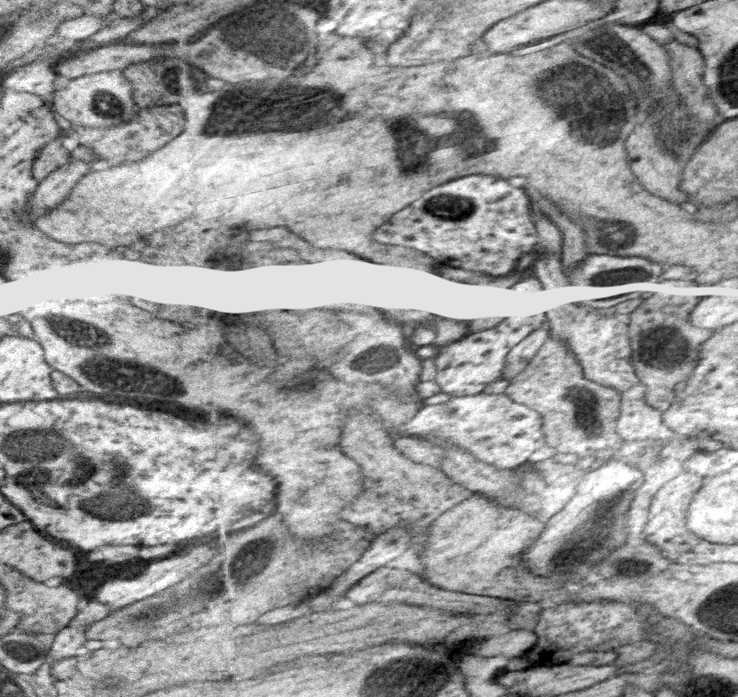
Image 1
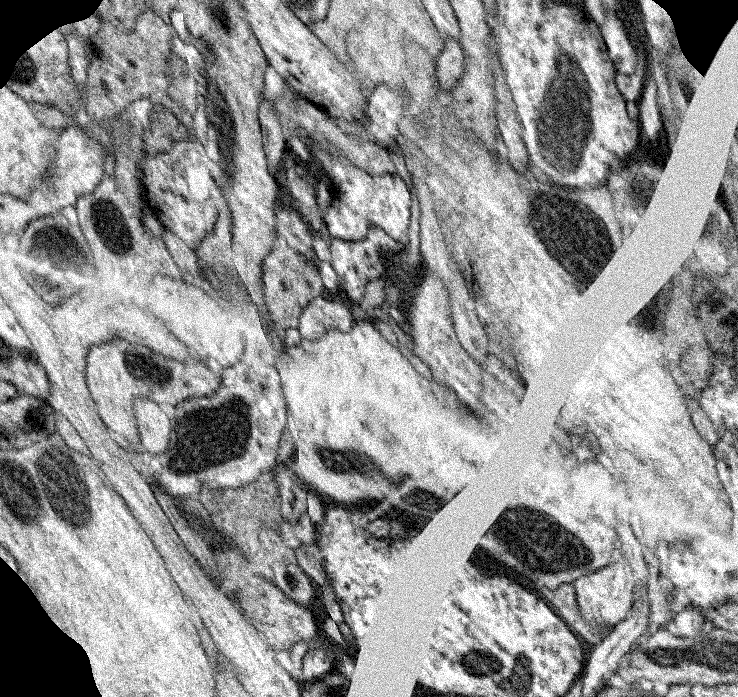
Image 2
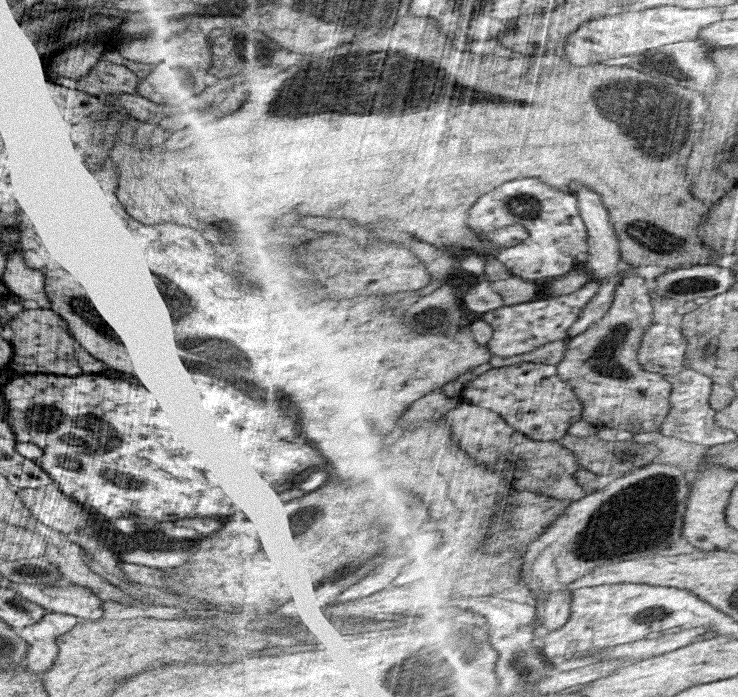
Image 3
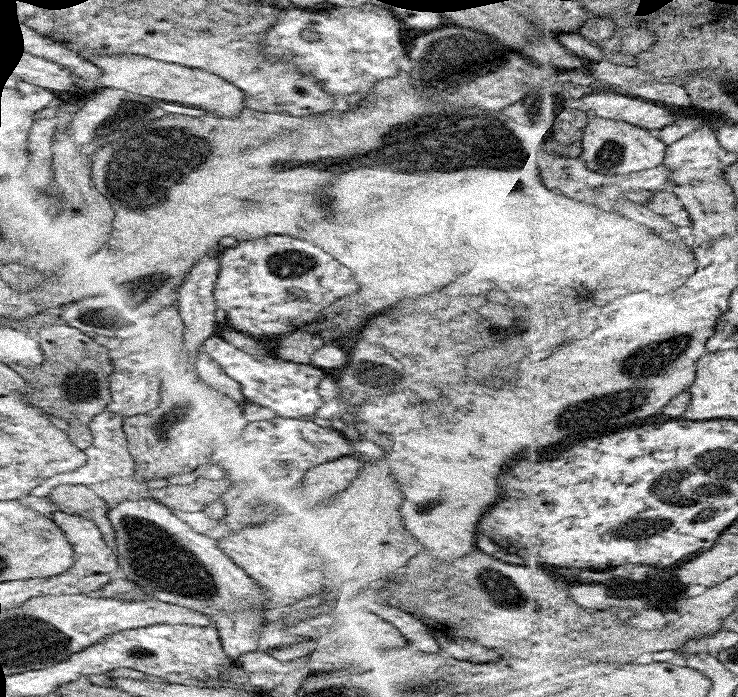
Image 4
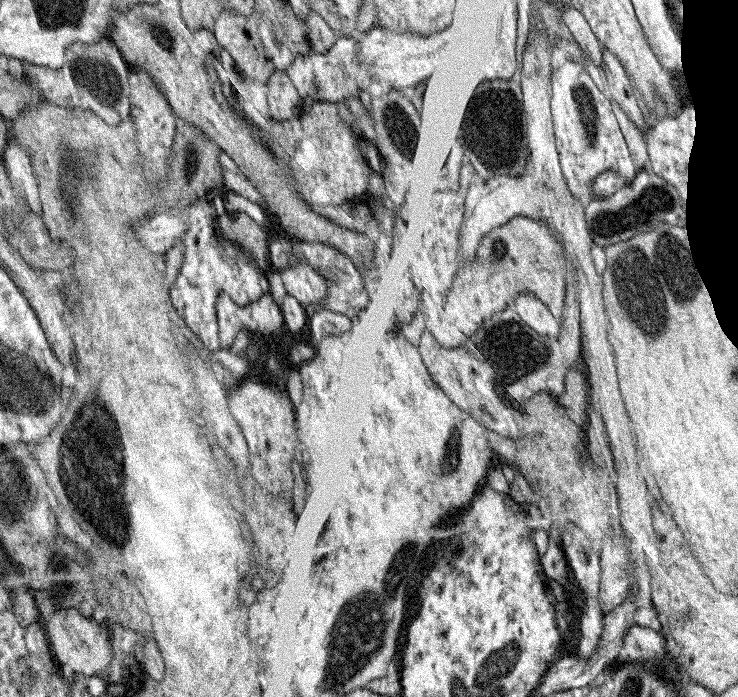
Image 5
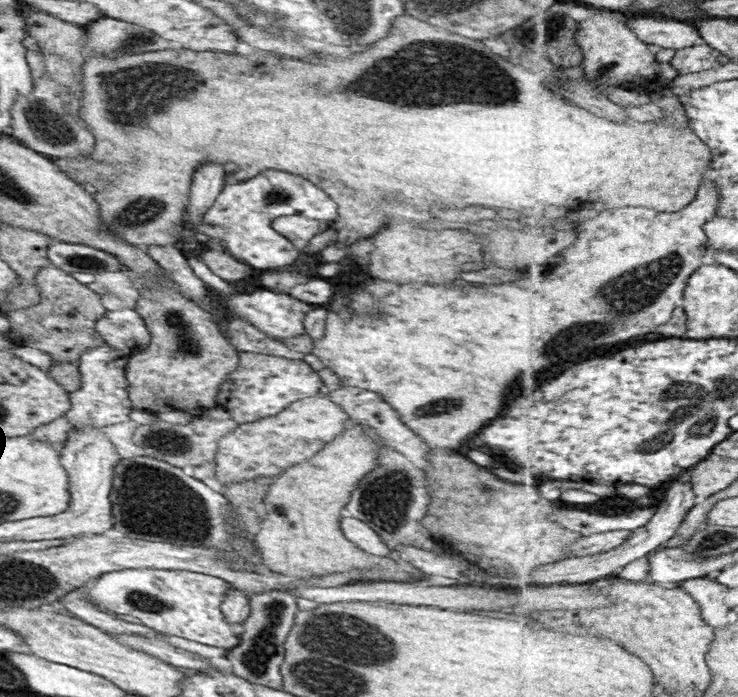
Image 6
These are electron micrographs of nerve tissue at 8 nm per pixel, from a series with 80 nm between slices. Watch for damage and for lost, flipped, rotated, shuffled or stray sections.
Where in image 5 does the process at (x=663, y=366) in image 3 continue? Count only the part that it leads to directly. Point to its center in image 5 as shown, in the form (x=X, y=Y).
(x=284, y=101)

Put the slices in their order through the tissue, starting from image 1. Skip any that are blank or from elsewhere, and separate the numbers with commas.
1, 4, 3, 6, 5, 2

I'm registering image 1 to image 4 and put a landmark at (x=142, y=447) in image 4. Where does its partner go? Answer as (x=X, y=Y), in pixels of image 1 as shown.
(x=605, y=414)

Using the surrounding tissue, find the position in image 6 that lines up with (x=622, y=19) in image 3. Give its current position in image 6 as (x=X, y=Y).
(x=173, y=1)

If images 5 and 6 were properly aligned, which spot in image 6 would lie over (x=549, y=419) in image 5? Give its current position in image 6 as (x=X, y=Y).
(x=457, y=526)

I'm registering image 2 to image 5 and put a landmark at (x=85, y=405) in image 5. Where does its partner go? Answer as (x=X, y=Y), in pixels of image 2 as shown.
(x=536, y=189)

